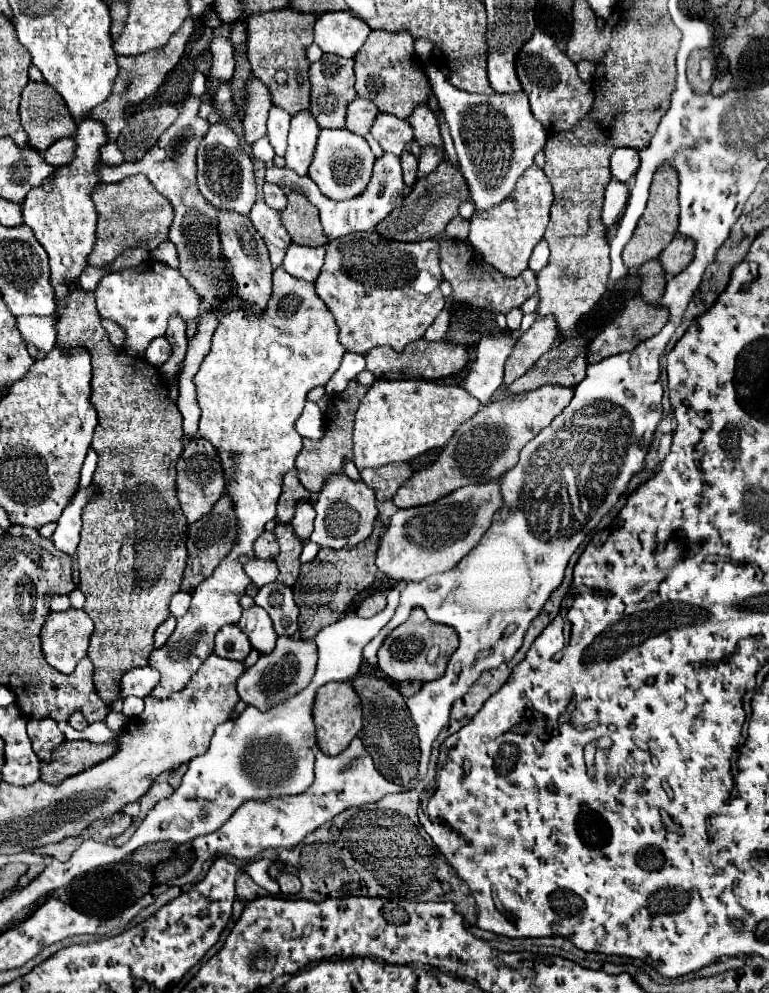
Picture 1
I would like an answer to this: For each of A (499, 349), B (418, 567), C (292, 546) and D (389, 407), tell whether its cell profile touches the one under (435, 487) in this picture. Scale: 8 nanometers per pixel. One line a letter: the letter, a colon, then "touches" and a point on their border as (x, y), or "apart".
A: touches (490, 400)
B: touches (448, 492)
C: apart
D: touches (461, 423)

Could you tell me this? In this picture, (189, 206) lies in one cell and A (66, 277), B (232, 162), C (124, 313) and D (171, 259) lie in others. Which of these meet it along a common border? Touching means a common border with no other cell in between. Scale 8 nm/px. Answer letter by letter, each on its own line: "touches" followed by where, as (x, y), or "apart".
A: touches (99, 173)
B: touches (196, 172)
C: touches (193, 288)
D: touches (176, 252)

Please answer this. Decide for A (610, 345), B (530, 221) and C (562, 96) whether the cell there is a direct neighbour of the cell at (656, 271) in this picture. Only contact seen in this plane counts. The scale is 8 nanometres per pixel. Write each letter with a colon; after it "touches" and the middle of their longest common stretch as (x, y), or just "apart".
A: touches (646, 302)
B: apart
C: apart

